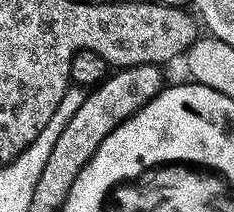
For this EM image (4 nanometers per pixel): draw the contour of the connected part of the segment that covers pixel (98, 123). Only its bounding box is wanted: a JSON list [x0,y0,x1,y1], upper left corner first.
[40,64,164,184]

